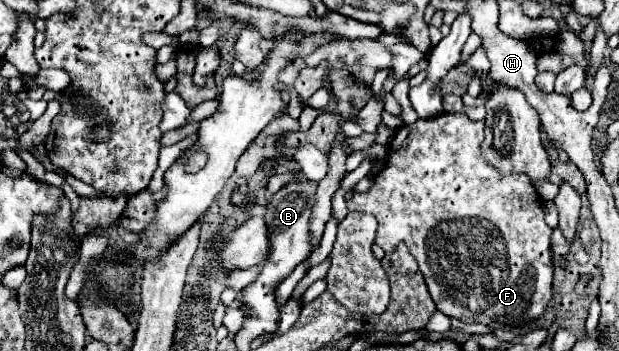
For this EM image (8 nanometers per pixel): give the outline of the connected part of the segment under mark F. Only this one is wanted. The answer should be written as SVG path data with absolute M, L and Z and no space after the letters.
M445 112L441 116L435 116L435 118L419 118L415 124L409 124L409 126L401 126L393 138L393 142L389 144L389 156L387 156L387 164L385 168L373 178L373 186L363 192L363 194L353 194L353 198L347 202L347 208L349 210L357 210L357 212L369 212L377 218L379 222L379 228L377 228L377 238L375 238L375 244L379 244L385 252L393 252L397 248L399 242L405 242L409 252L413 254L413 258L417 260L423 276L425 276L425 282L427 282L427 288L429 288L429 294L433 298L433 302L437 304L437 310L441 310L443 314L447 314L449 318L457 318L461 322L467 322L467 324L505 324L509 328L521 328L521 326L529 326L531 322L535 322L547 308L551 296L553 296L553 290L551 290L551 282L553 282L553 262L551 262L551 252L549 252L549 242L551 242L551 228L545 224L543 220L543 208L541 208L541 198L537 196L533 184L529 182L529 178L525 178L525 174L513 174L509 178L499 180L499 174L497 170L493 170L485 158L481 158L481 140L483 140L483 128L485 128L485 122L479 120L479 122L473 122L467 118L467 114L459 112L459 114L453 114L453 112Z

